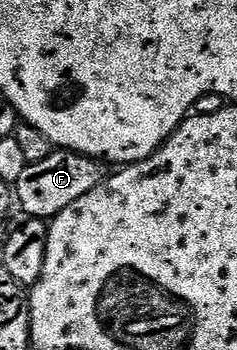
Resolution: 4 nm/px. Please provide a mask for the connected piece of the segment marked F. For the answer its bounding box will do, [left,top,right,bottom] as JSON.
[16,148,104,220]

